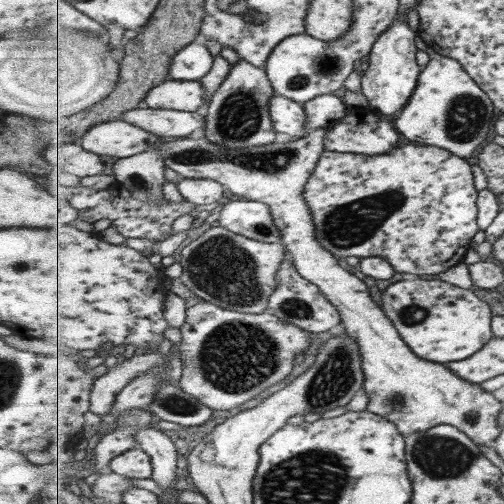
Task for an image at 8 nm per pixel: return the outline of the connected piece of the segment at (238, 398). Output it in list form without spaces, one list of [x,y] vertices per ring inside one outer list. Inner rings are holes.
[[[205,300],[187,309],[187,318],[180,331],[182,340],[178,350],[183,371],[179,386],[190,396],[215,410],[239,408],[241,404],[257,398],[265,390],[283,382],[291,374],[297,354],[309,350],[313,336],[303,328],[279,319],[273,312],[261,314],[237,312]]]

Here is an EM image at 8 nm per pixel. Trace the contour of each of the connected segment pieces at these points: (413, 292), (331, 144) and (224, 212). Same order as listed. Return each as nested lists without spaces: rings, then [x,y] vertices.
[[[404,277],[382,292],[381,304],[413,352],[433,362],[448,364],[469,359],[494,338],[493,308],[477,298],[473,290],[453,286],[445,280]]]
[[[349,106],[348,114],[328,128],[326,133],[326,150],[335,152],[350,152],[355,154],[387,154],[397,149],[401,136],[394,124],[385,120],[382,114],[369,107]]]
[[[230,200],[222,207],[218,222],[237,234],[262,242],[277,244],[283,238],[269,205],[255,200]]]

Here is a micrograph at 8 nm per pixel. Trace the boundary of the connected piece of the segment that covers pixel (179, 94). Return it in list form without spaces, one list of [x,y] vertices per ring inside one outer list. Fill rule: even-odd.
[[[169,79],[147,92],[144,102],[151,109],[196,112],[204,109],[205,98],[203,81]]]

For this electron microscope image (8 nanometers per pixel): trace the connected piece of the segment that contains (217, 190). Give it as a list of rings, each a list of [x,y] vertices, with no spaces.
[[[181,178],[176,185],[176,189],[184,201],[199,204],[199,206],[219,202],[227,194],[223,184],[209,179]]]

